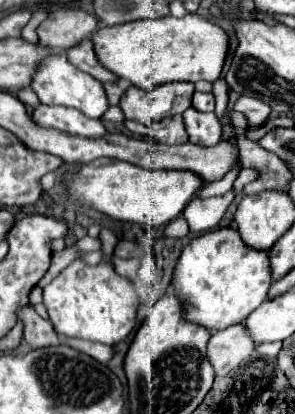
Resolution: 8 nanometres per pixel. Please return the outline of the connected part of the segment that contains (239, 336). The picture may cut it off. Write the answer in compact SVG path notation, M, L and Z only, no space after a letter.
M244 324L228 326L212 334L208 342L208 358L214 366L216 376L226 376L240 362L244 362L254 352L254 342L244 334Z

